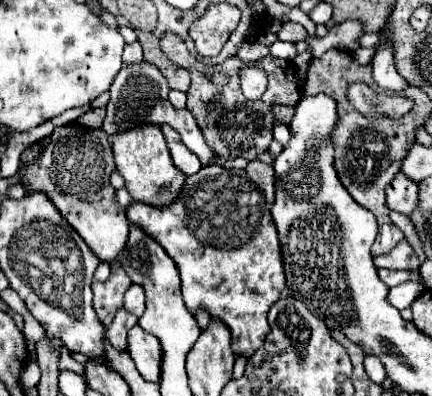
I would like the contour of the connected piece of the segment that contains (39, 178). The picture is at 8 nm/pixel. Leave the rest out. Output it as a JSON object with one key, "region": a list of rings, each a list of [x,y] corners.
{"region":[[[64,125],[44,141],[40,159],[22,171],[22,183],[28,185],[28,193],[46,191],[58,211],[90,247],[90,251],[96,253],[100,263],[108,265],[118,259],[118,253],[128,241],[130,229],[126,213],[116,201],[116,189],[108,181],[112,169],[114,157],[108,137],[102,129],[90,131],[74,125]]]}

